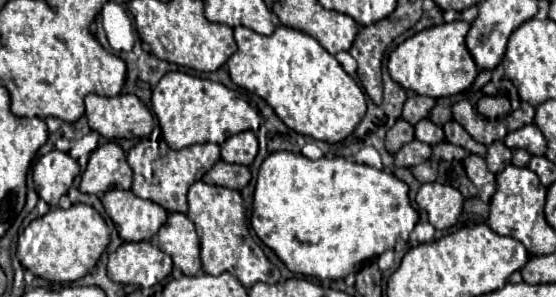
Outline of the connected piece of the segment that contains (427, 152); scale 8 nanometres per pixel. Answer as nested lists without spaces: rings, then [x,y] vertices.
[[[413,140],[405,144],[397,154],[395,154],[395,166],[399,168],[413,168],[425,160],[431,158],[431,146],[419,140]]]

